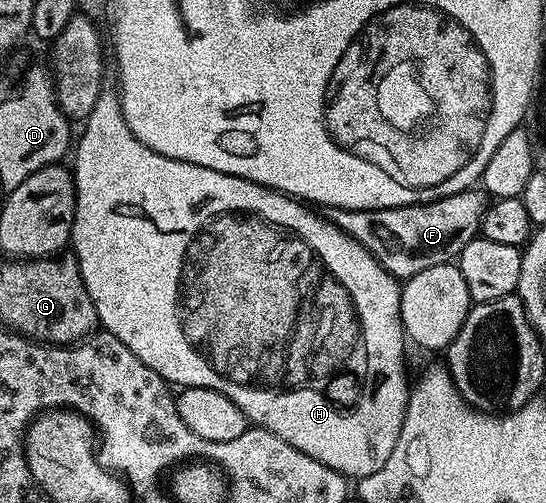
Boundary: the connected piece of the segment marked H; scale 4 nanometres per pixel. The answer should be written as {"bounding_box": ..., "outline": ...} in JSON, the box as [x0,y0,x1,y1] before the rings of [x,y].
{"bounding_box":[69,87,409,479],"outline":[[[105,87],[99,92],[97,103],[83,127],[83,134],[80,137],[78,134],[73,149],[75,218],[71,224],[69,245],[79,264],[85,291],[89,291],[98,324],[121,339],[121,343],[125,343],[125,347],[129,347],[129,351],[133,351],[133,355],[145,363],[145,367],[157,371],[164,381],[175,387],[205,387],[221,391],[221,395],[229,398],[247,416],[252,426],[268,429],[277,439],[289,443],[289,447],[309,455],[309,459],[325,463],[325,467],[342,473],[348,479],[368,477],[373,475],[373,471],[381,471],[381,467],[385,467],[385,459],[389,459],[389,455],[393,455],[393,447],[397,447],[409,396],[407,365],[403,362],[405,334],[401,315],[401,285],[394,274],[366,246],[336,225],[334,220],[327,218],[326,221],[319,214],[322,212],[308,207],[304,202],[288,197],[278,189],[266,189],[250,179],[169,159],[140,144],[123,124],[118,94],[114,88]]]}

